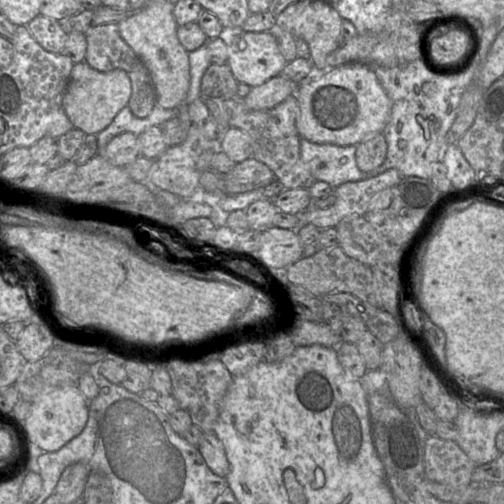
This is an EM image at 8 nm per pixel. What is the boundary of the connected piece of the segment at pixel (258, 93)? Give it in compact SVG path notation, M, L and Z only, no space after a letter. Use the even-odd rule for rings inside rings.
M280 75L252 87L244 102L247 108L253 111L269 110L294 95L297 89L298 84Z

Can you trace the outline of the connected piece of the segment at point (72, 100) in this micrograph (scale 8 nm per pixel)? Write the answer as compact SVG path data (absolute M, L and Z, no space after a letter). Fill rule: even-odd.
M83 61L74 64L72 68L62 106L75 129L83 131L86 135L97 135L128 105L131 93L131 81L124 70L101 72Z

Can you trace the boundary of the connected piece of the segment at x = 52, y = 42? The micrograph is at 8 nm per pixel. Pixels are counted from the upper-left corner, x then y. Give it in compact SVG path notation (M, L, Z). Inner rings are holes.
M39 14L26 27L37 43L46 51L55 54L63 51L67 33L58 20Z

